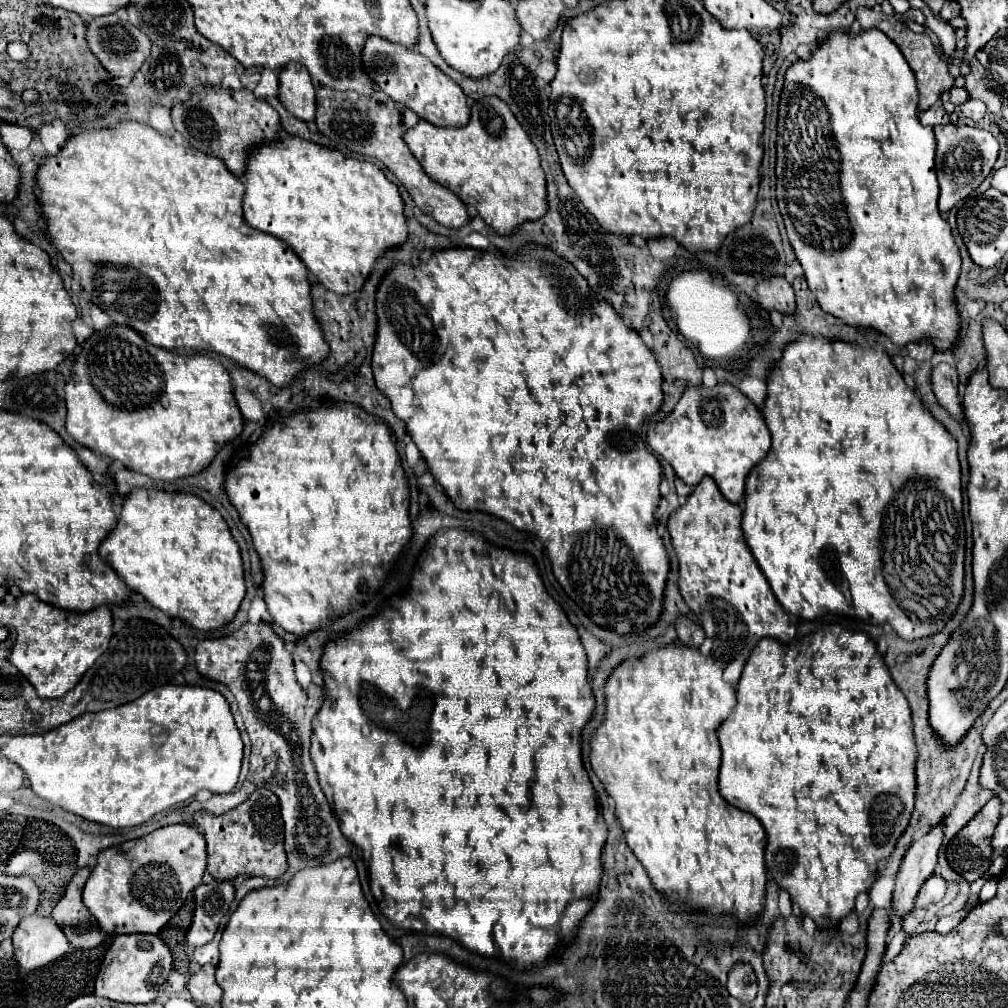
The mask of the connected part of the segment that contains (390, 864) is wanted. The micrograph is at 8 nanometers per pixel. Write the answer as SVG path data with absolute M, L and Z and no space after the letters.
M441 529L429 543L429 553L423 555L419 567L413 573L411 579L411 589L407 599L395 599L393 601L393 609L395 611L387 611L381 613L379 617L373 617L369 621L365 621L359 629L349 631L345 637L341 637L337 641L339 651L341 651L341 659L337 659L337 667L323 667L325 673L325 703L319 709L315 721L313 721L313 737L311 737L311 761L317 767L319 773L319 785L323 789L323 793L327 795L327 801L331 803L337 819L339 819L339 827L341 833L345 833L345 837L355 843L361 851L363 851L363 859L369 865L369 885L371 885L371 893L375 895L375 901L379 905L379 911L393 921L395 925L407 921L407 923L425 923L427 929L433 929L433 933L443 933L453 937L459 945L463 945L465 949L485 955L485 957L495 957L495 959L503 959L513 967L529 967L529 965L543 965L549 961L557 961L565 952L567 947L573 941L573 935L577 933L577 929L581 927L585 915L591 911L593 903L597 901L599 895L599 885L601 885L601 877L603 877L603 865L601 865L601 853L605 847L605 839L607 839L607 825L599 823L601 821L601 811L599 811L599 803L597 803L597 795L595 789L589 781L587 771L583 769L583 761L581 761L581 731L583 727L591 721L591 715L595 711L595 695L591 693L591 685L587 681L587 655L585 649L579 641L577 629L569 623L567 615L563 613L563 609L551 599L551 595L547 593L547 589L543 587L543 581L539 577L539 571L533 563L531 557L527 555L515 555L507 549L495 549L489 547L479 535L465 531L465 529Z

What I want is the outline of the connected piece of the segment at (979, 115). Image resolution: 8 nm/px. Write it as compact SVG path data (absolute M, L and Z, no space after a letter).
M969 99L967 103L961 105L961 113L973 121L981 121L985 115L985 103L977 99Z

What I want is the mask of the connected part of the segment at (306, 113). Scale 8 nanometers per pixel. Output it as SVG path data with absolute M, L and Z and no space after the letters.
M287 65L279 71L279 101L301 121L313 121L317 111L315 85L303 65Z

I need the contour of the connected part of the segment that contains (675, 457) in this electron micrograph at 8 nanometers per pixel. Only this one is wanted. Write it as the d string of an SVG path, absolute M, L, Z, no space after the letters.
M723 383L707 389L687 387L669 417L651 423L647 431L649 447L675 469L689 487L709 475L731 503L741 503L749 471L761 463L771 449L771 435L759 409L735 385Z

